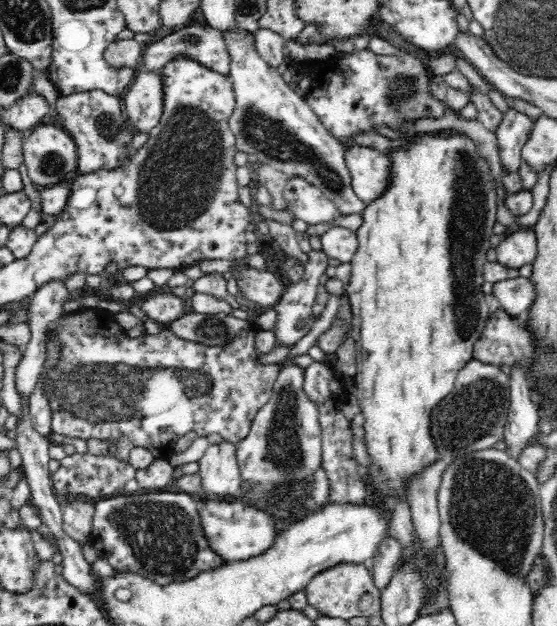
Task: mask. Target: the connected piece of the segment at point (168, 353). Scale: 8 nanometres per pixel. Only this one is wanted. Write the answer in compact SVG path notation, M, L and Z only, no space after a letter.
M86 307L84 310L74 313L73 317L67 321L67 327L60 333L60 338L64 341L63 359L46 385L47 395L52 405L53 432L69 437L93 437L95 439L107 440L109 445L108 450L111 451L111 455L115 455L121 461L129 460L130 450L133 448L133 445L149 450L155 457L166 457L168 450L174 442L191 429L195 430L201 436L219 433L224 439L237 443L244 437L247 437L247 434L251 431L257 412L271 399L279 374L285 366L288 366L283 361L277 361L277 363L266 361L268 353L263 354L261 351L257 351L257 335L259 335L259 331L261 330L261 328L255 329L255 327L247 329L246 325L243 325L228 341L215 345L181 339L164 326L157 335L144 333L142 336L129 338L125 334L125 330L118 325L113 317L104 316L103 309Z

